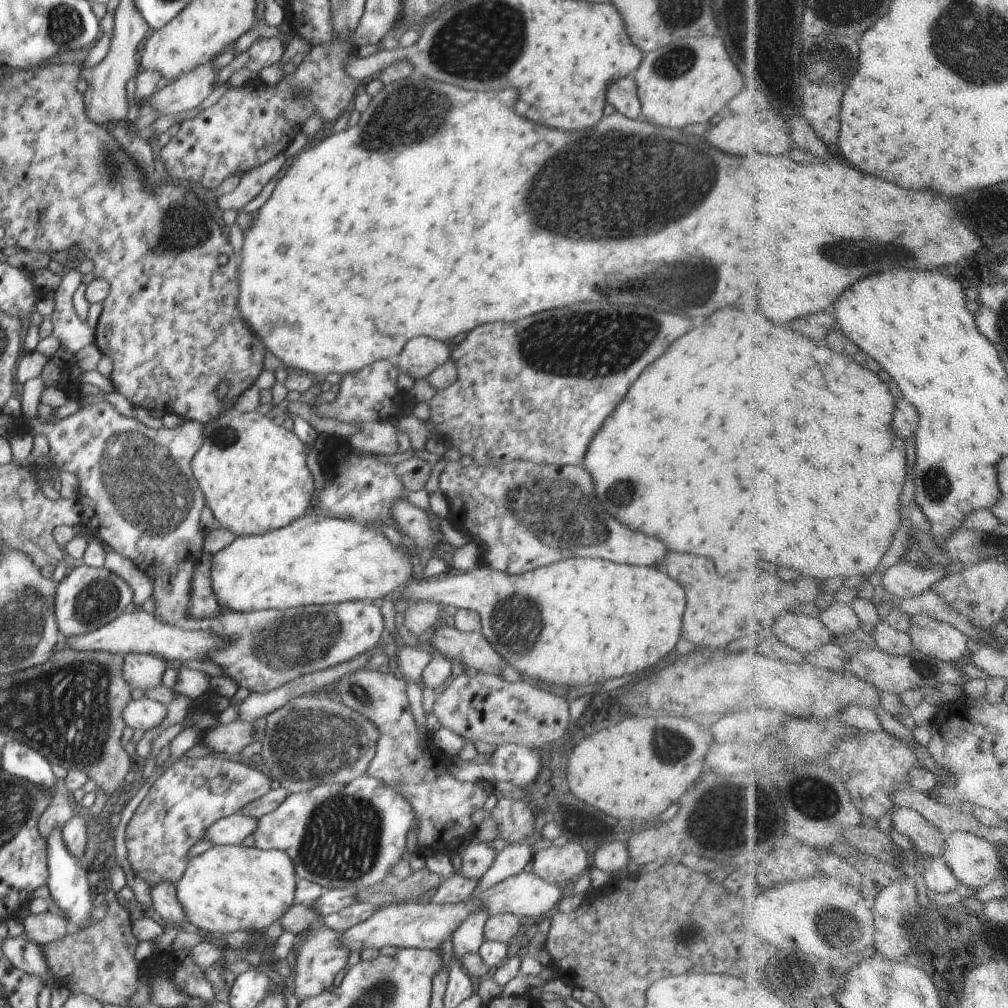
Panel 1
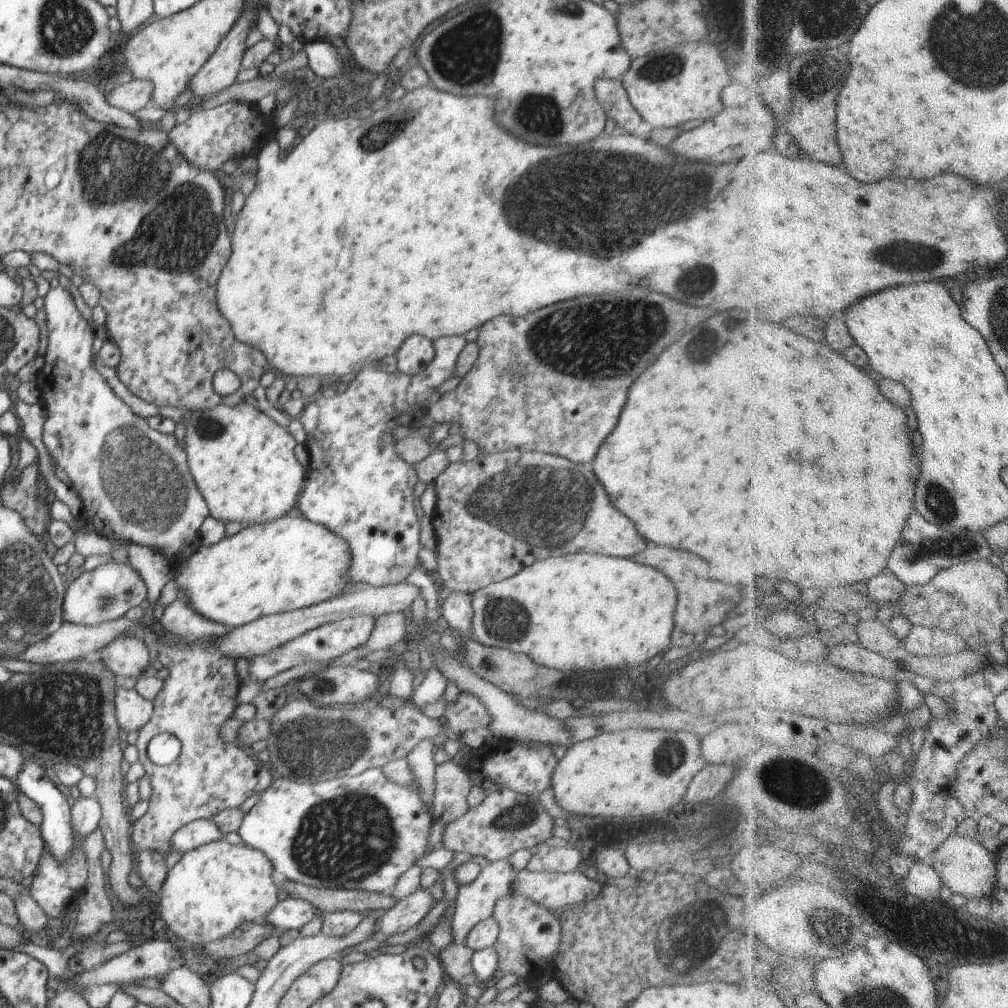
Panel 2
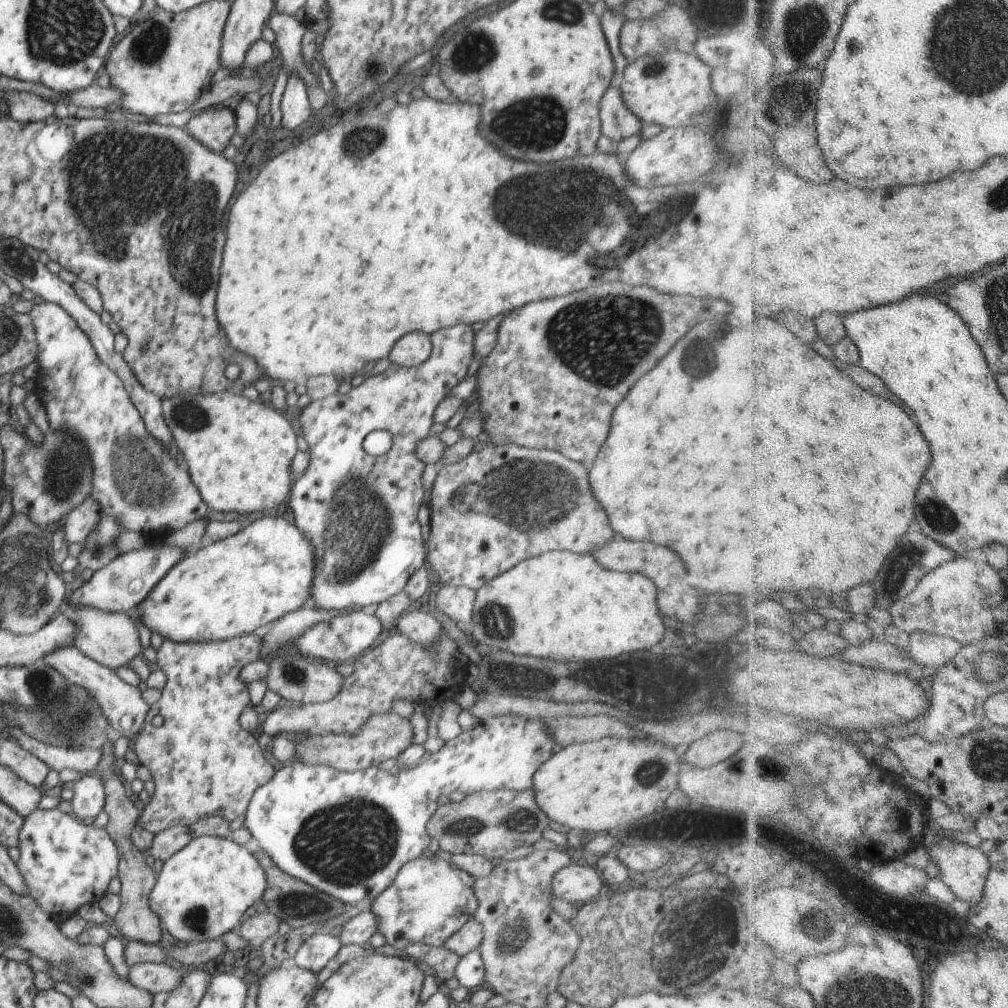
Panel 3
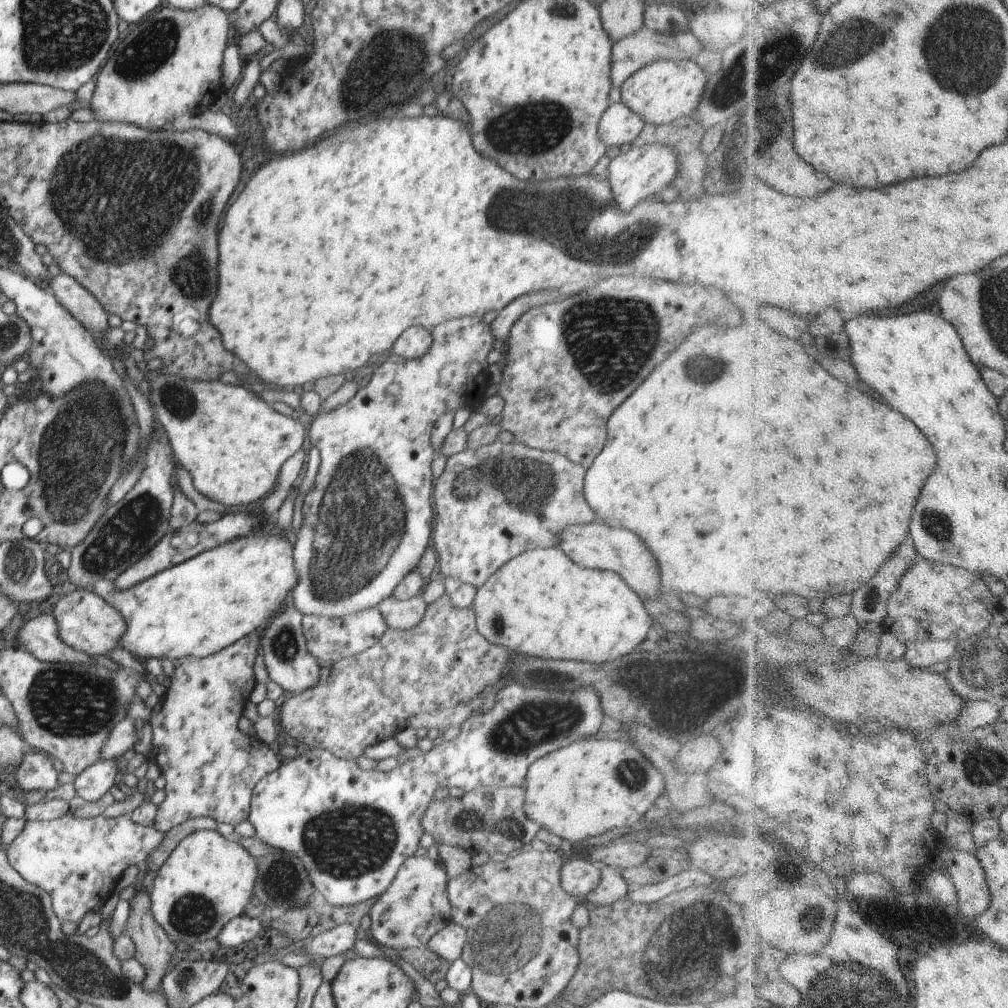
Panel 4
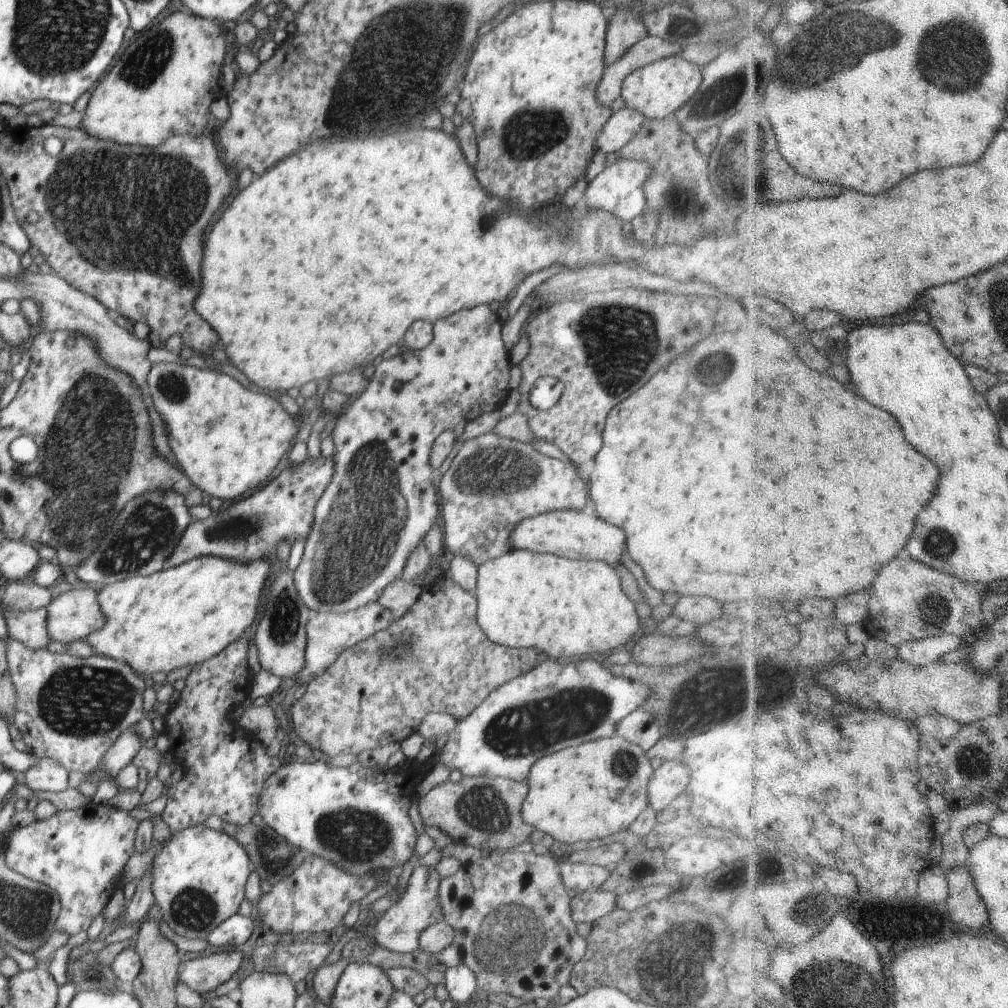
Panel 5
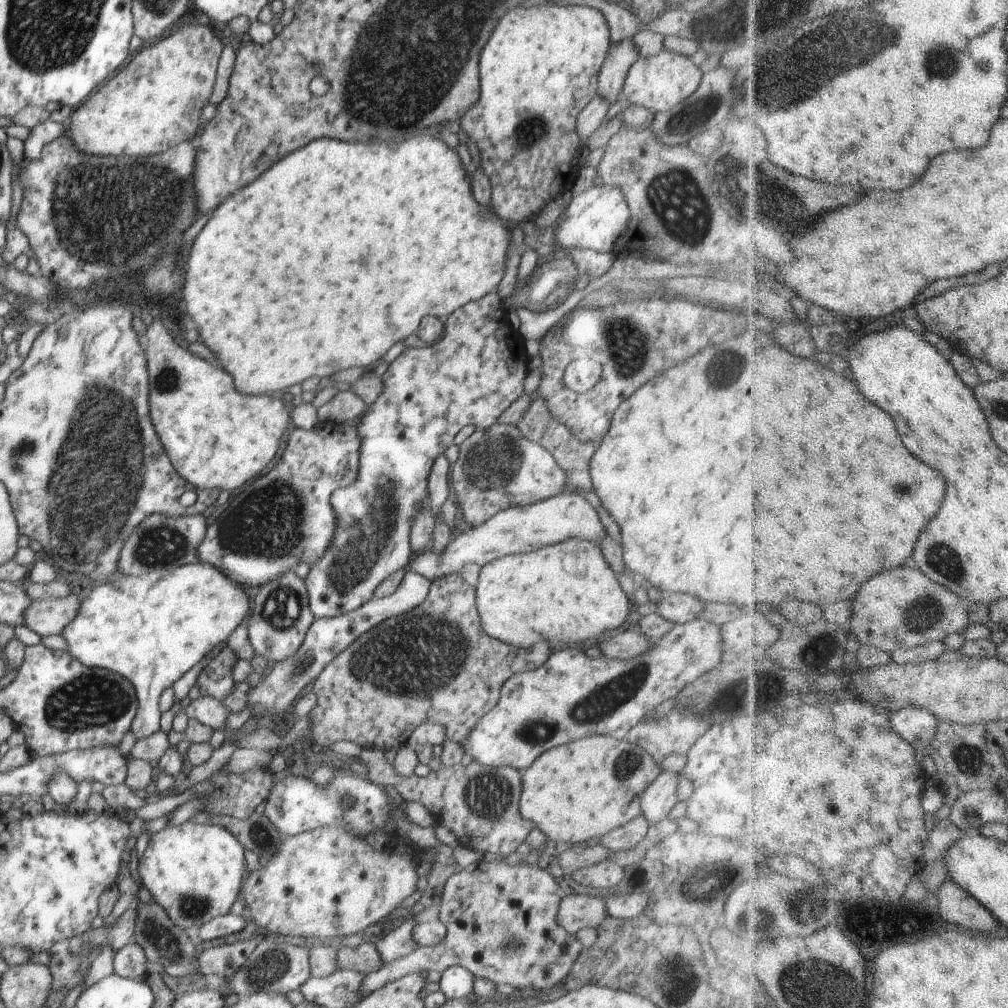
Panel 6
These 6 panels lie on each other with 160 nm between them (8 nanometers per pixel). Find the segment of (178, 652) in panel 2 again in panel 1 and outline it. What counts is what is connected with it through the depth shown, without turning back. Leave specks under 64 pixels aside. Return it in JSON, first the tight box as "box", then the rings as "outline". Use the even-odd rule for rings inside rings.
{"box":[125,551,272,887],"outline":[[[203,551],[194,569],[192,579],[189,613],[195,617],[213,617],[219,613],[217,596],[211,585],[212,567],[213,554]],[[218,754],[206,755],[202,758],[187,759],[182,756],[162,774],[133,812],[125,828],[126,858],[130,868],[143,878],[150,887],[160,883],[175,885],[187,869],[188,850],[202,839],[202,834],[221,818],[240,813],[241,810],[259,798],[271,788],[272,778],[264,775],[256,768],[246,764],[232,762],[226,758],[218,758]]]}

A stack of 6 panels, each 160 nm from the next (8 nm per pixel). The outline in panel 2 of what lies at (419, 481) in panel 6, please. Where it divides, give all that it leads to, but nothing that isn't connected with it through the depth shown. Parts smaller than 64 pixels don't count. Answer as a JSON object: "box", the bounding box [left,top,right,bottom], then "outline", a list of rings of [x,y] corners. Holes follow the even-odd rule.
{"box":[296,336,466,590],"outline":[[[452,336],[440,338],[434,342],[434,360],[424,371],[416,376],[396,371],[388,373],[372,364],[358,371],[354,380],[348,383],[348,388],[341,394],[324,393],[306,402],[300,413],[300,422],[306,432],[305,444],[309,450],[309,466],[305,476],[303,491],[299,496],[296,512],[311,521],[323,524],[328,530],[342,535],[349,544],[351,552],[351,567],[347,577],[349,584],[346,590],[355,589],[356,585],[367,584],[373,587],[395,587],[418,564],[420,544],[420,512],[418,499],[413,496],[417,474],[415,468],[402,460],[384,438],[384,412],[392,416],[400,416],[398,408],[404,408],[408,414],[418,412],[424,406],[430,406],[430,394],[446,379],[454,376],[458,355],[466,346],[465,338]]]}

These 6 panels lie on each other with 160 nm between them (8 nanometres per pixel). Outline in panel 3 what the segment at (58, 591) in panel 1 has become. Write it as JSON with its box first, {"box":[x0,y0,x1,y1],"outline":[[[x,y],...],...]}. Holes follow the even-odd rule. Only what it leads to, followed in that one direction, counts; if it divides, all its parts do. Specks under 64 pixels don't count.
{"box":[68,544,186,614],"outline":[[[146,544],[141,549],[118,555],[112,562],[93,572],[88,580],[84,580],[81,588],[71,594],[68,606],[73,609],[129,614],[130,610],[149,596],[160,579],[184,556],[186,555],[183,550],[164,544]]]}

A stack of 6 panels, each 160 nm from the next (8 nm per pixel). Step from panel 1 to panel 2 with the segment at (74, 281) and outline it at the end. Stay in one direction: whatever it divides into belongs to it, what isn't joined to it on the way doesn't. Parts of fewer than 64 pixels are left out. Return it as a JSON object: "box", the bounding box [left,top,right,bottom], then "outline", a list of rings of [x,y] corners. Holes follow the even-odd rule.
{"box":[37,281,209,568],"outline":[[[55,281],[51,289],[43,298],[47,316],[48,326],[48,344],[45,353],[45,365],[38,371],[37,386],[40,390],[42,403],[48,410],[48,417],[43,424],[43,442],[51,454],[51,458],[55,461],[56,466],[60,470],[66,472],[66,476],[71,480],[71,486],[78,493],[81,498],[82,506],[79,518],[86,523],[95,526],[98,534],[104,535],[109,539],[121,539],[122,542],[137,543],[138,546],[150,547],[150,550],[155,550],[166,558],[174,557],[176,560],[176,568],[192,556],[198,549],[202,547],[201,534],[199,533],[203,520],[209,515],[209,508],[200,494],[200,491],[195,485],[195,480],[191,477],[189,469],[187,468],[187,454],[184,449],[183,441],[176,441],[173,434],[160,433],[152,429],[146,421],[134,414],[133,410],[111,389],[111,386],[104,380],[104,377],[95,369],[91,362],[91,354],[93,350],[93,340],[95,335],[88,321],[82,317],[76,305],[74,305],[73,296],[65,289],[65,282]]]}

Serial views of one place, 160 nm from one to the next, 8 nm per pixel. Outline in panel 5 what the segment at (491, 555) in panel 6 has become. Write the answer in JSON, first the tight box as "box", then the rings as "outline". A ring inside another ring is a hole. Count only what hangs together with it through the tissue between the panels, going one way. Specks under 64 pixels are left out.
{"box":[509,510,627,568],"outline":[[[593,510],[552,511],[524,519],[516,524],[509,536],[512,549],[531,550],[535,553],[552,553],[570,559],[604,561],[612,568],[622,564],[627,538],[624,530],[596,516]]]}

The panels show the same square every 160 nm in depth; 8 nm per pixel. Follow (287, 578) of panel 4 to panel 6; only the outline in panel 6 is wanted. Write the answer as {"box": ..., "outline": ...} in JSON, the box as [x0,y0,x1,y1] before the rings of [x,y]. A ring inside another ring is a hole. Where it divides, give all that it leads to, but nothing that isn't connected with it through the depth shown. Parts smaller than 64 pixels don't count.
{"box":[63,563,250,740],"outline":[[[190,563],[174,568],[151,570],[146,574],[117,576],[103,584],[95,583],[77,617],[63,630],[68,653],[90,668],[108,669],[121,674],[134,686],[138,698],[137,713],[129,731],[136,740],[159,731],[162,691],[172,687],[185,672],[198,664],[220,642],[228,640],[236,627],[248,619],[250,598],[243,587],[229,579],[210,563]]]}

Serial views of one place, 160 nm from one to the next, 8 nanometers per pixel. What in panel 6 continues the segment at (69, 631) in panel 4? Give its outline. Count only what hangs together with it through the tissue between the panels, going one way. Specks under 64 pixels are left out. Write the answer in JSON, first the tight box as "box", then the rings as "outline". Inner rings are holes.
{"box":[25,593,83,637],"outline":[[[74,593],[48,601],[36,599],[25,610],[25,627],[41,637],[62,635],[66,626],[77,617],[83,602]]]}

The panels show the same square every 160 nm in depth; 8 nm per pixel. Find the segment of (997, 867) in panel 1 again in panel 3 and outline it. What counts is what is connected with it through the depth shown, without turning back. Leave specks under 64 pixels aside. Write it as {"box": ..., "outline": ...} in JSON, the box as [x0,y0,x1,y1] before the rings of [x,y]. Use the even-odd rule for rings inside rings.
{"box":[931,839,993,907],"outline":[[[944,839],[935,845],[931,852],[933,858],[941,867],[940,877],[956,894],[957,900],[969,902],[972,907],[980,905],[985,900],[985,892],[988,888],[990,873],[993,870],[993,862],[982,848],[952,839]]]}

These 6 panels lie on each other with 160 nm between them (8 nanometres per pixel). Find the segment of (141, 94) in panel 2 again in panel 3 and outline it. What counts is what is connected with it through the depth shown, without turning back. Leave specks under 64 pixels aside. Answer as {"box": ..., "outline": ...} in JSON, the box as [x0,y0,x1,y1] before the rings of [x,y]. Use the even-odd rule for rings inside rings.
{"box":[61,82,123,110],"outline":[[[96,82],[89,87],[72,92],[61,92],[61,102],[67,104],[71,110],[84,108],[115,108],[120,106],[123,94],[116,87],[100,87]]]}

